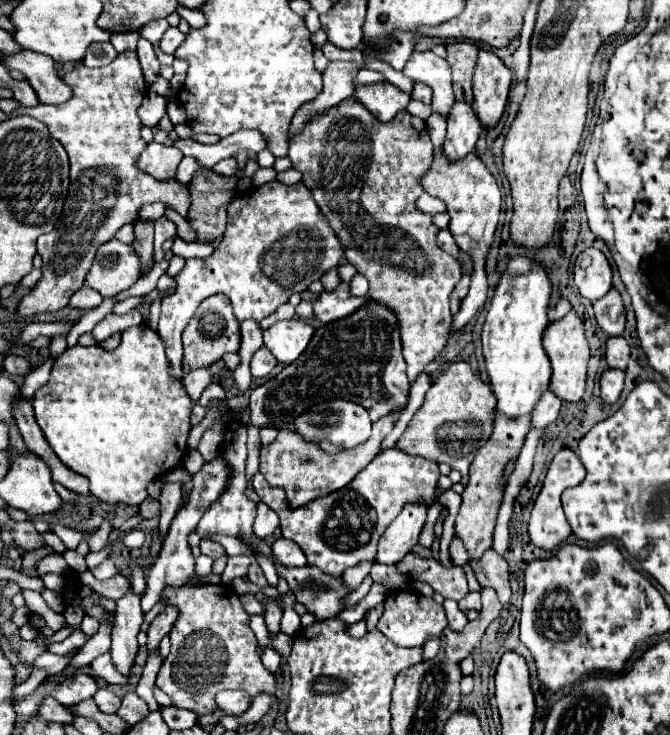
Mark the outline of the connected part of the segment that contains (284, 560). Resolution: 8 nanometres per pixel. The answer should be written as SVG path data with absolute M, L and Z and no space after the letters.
M281 537L281 539L277 539L273 545L271 545L271 551L273 551L273 557L275 557L275 561L279 563L279 565L283 565L283 567L303 567L305 565L305 555L301 555L301 549L293 543L293 541L289 541L289 539L285 539L285 537Z

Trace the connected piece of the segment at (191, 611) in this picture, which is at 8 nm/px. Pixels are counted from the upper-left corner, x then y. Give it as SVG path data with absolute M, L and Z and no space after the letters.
M195 585L195 587L175 587L165 593L169 605L179 607L179 617L169 633L171 651L157 673L157 687L167 693L175 707L189 709L201 715L213 715L217 711L217 693L223 689L243 689L255 699L261 693L275 693L277 679L265 669L257 653L257 639L247 623L247 611L241 607L237 593L229 585Z

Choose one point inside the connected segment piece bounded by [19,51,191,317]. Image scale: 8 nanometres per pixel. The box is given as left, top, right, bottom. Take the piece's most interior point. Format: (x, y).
(99, 128)

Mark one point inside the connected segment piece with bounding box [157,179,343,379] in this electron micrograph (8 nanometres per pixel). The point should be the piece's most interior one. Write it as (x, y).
(276, 242)

